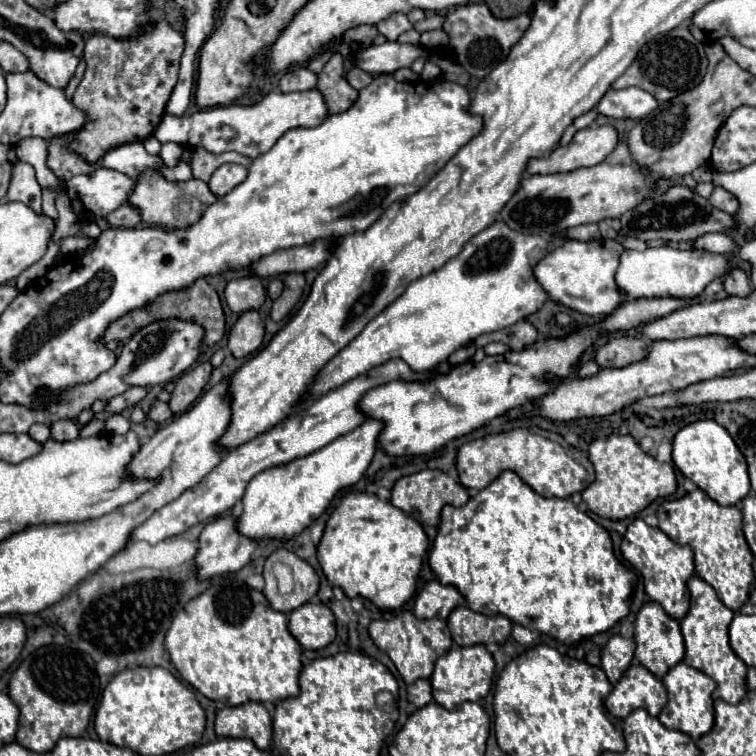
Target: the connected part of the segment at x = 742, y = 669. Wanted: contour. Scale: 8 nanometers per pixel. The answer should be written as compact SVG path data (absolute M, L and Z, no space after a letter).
M693 575L687 581L687 587L691 593L691 609L681 619L681 633L685 639L683 663L703 671L717 683L717 689L713 691L713 699L723 699L727 703L739 703L747 693L747 685L745 685L747 665L729 647L727 631L729 631L729 623L733 619L733 611L719 601L715 589L709 583L705 583L701 577Z

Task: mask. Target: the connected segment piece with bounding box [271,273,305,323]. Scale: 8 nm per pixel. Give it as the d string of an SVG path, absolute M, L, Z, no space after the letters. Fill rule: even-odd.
M289 273L285 277L285 289L281 297L273 303L273 309L271 309L271 319L275 323L283 321L295 309L295 305L299 303L303 295L303 287L305 287L305 279L301 273Z

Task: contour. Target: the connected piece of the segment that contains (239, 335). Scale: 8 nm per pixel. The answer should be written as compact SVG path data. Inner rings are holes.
M245 311L229 333L229 349L233 357L241 359L263 345L265 323L257 311Z

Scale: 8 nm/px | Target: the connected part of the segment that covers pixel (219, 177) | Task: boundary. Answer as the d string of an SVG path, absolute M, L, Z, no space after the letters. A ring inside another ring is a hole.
M225 163L221 165L209 181L209 189L213 195L223 197L227 195L233 187L237 187L239 183L243 183L243 179L247 177L247 167L243 165L235 165L235 163Z

